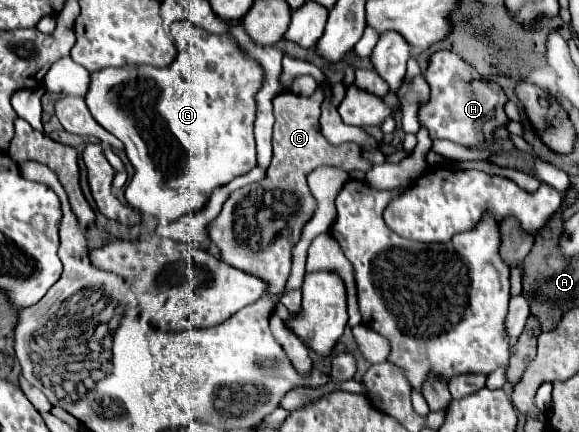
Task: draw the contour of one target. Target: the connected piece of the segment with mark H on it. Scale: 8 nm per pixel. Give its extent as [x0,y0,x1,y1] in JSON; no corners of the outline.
[419,50,507,146]

